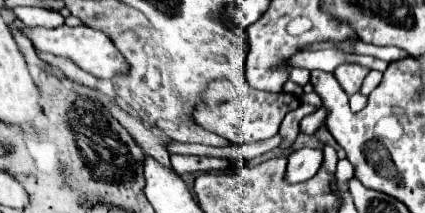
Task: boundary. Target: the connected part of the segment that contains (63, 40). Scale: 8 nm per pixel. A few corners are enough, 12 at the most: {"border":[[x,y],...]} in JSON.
{"border":[[78,25],[28,29],[36,49],[68,57],[94,77],[126,69],[102,31]]}

